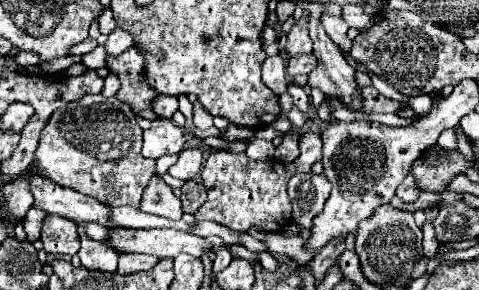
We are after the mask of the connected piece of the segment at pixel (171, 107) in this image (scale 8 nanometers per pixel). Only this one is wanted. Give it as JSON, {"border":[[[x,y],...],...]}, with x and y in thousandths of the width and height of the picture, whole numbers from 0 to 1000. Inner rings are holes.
{"border":[[[328,328],[315,362],[319,362],[319,383],[332,390],[332,403],[349,403],[353,410],[370,383],[370,334]]]}

